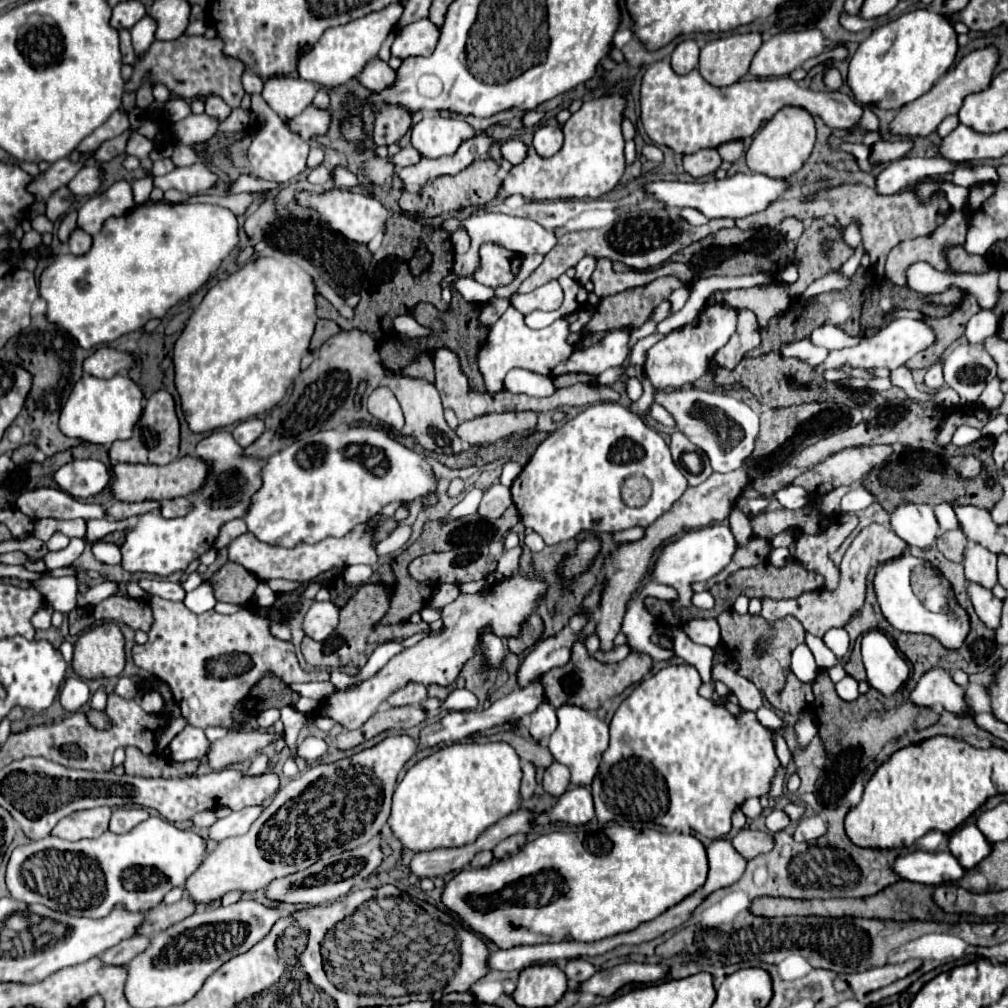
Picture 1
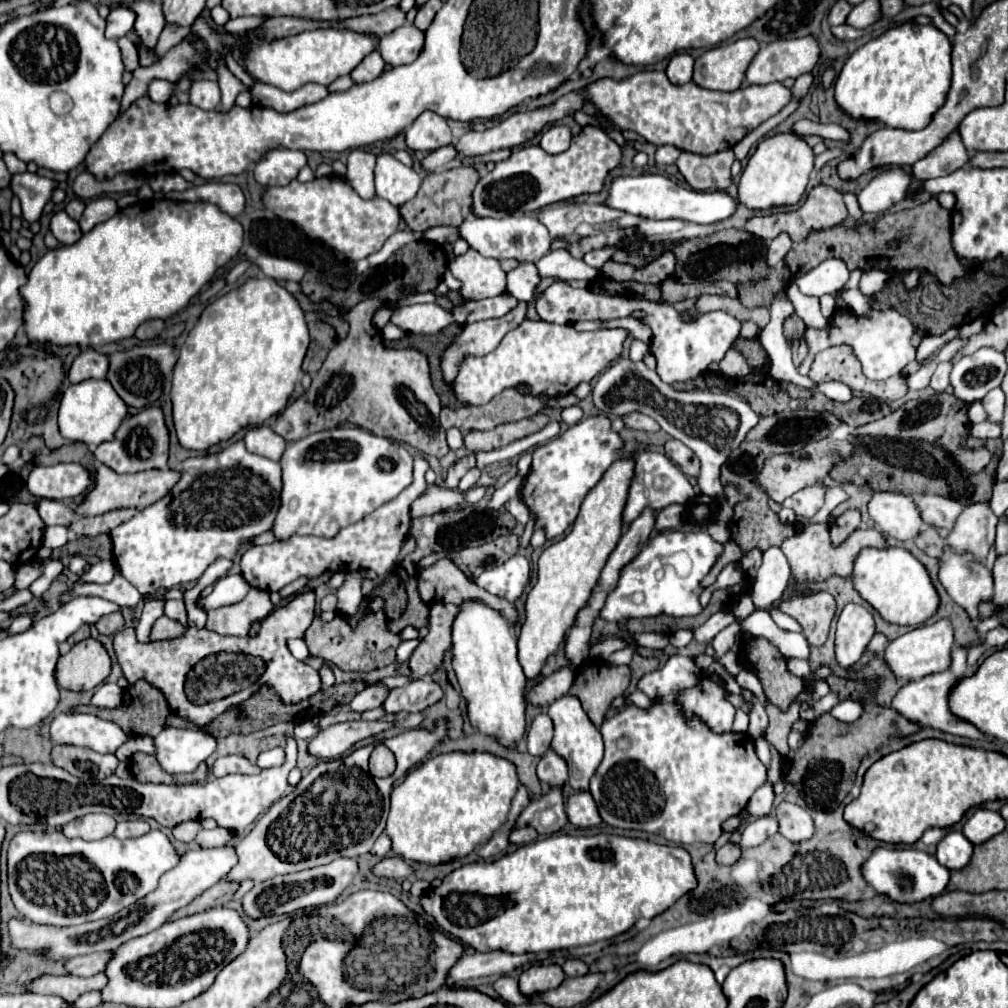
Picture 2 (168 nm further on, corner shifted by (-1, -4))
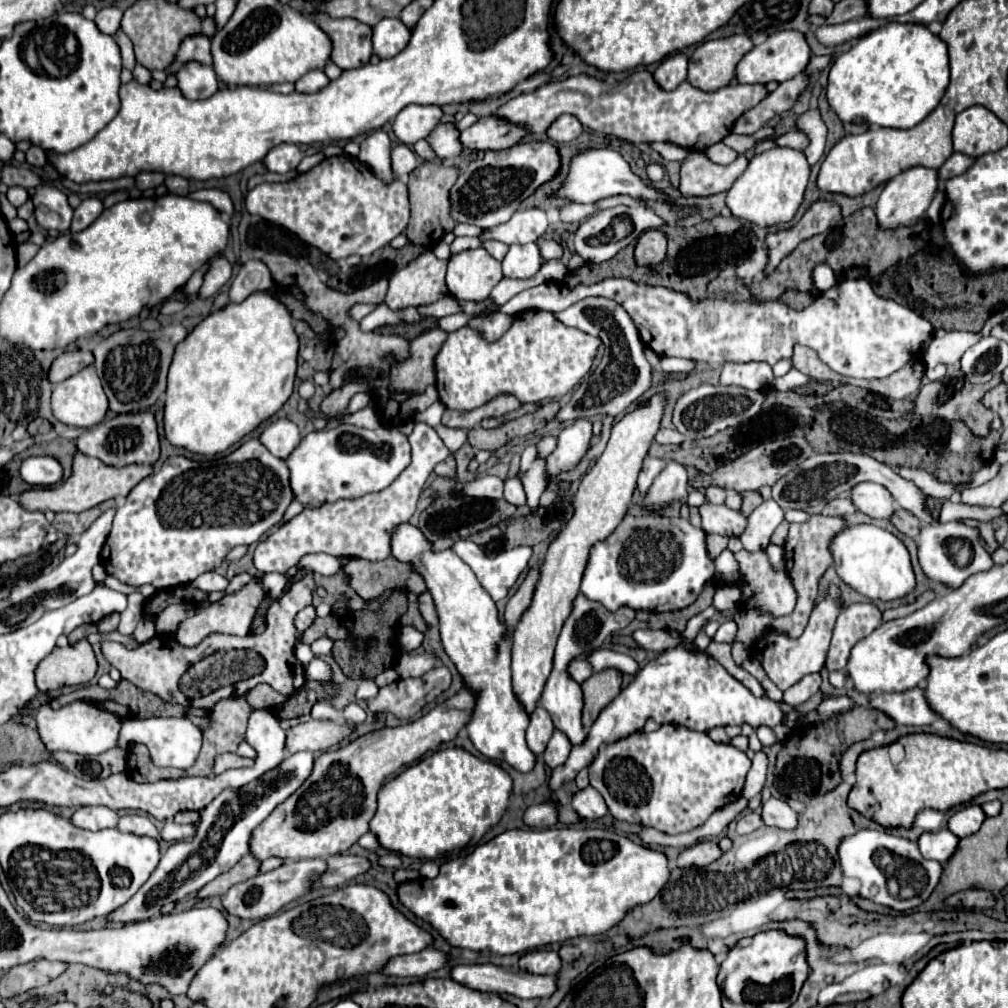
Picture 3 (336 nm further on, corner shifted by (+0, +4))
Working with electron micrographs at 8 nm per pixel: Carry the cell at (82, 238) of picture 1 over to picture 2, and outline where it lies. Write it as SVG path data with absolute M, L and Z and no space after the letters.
M58 211L50 219L50 231L62 245L72 245L76 239L80 239L82 231L74 219L66 215L66 211Z

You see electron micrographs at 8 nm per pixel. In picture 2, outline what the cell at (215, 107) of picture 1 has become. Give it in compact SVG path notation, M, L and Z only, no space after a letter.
M202 79L202 81L192 83L192 87L188 91L188 97L190 97L192 105L196 105L200 109L206 109L206 111L212 111L220 103L220 87L218 87L216 81Z

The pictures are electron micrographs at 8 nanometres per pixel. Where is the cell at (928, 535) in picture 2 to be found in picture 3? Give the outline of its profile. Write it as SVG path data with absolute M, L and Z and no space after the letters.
M897 509L897 511L895 511L895 515L891 517L891 523L893 523L901 533L905 533L907 537L913 537L913 539L917 539L917 537L919 537L921 521L919 521L919 519L915 519L915 515L911 515L909 511Z

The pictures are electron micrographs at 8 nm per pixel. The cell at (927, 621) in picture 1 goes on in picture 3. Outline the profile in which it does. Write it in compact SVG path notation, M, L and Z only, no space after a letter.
M849 525L833 539L831 551L839 577L857 593L869 599L895 601L915 591L917 583L909 551L901 539L885 529L879 529L875 525Z

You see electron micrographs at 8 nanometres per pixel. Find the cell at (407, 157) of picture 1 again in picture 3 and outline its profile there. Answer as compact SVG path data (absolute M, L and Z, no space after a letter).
M491 115L487 119L479 119L479 123L461 131L459 141L463 143L465 149L471 149L471 151L477 151L477 149L501 151L517 145L525 135L527 135L525 129L509 125L507 121Z

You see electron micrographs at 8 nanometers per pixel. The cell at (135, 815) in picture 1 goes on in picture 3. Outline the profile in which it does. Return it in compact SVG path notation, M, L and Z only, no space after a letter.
M123 815L119 819L119 825L117 825L119 831L125 831L125 833L135 833L135 835L149 835L149 837L159 837L155 825L143 817L143 815Z

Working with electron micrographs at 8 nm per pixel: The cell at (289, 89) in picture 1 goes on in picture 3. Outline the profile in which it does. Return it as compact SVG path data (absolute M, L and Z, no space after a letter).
M313 69L309 73L305 73L297 83L295 83L295 91L297 93L315 93L315 91L321 91L323 87L329 85L329 79L323 71L319 69Z

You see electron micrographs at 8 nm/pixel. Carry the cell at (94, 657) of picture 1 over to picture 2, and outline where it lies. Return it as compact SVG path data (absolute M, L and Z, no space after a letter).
M88 637L58 657L56 683L60 689L86 691L100 685L110 675L110 657L100 641Z

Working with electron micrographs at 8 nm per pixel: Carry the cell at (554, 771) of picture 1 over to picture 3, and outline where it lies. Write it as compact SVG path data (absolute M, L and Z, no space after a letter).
M555 729L553 737L551 737L551 741L547 743L547 749L545 749L545 753L543 753L545 763L547 763L551 769L563 765L563 763L567 761L569 753L571 753L571 747L573 747L573 745L569 743L569 739L567 739L561 731Z

